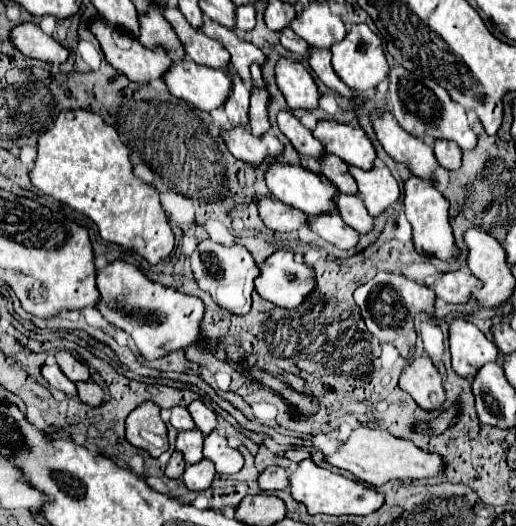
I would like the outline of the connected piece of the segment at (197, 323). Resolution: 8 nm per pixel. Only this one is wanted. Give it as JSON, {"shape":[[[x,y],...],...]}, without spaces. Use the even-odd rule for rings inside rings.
{"shape":[[[113,261],[97,271],[97,289],[101,293],[101,305],[97,305],[97,309],[111,325],[133,337],[143,359],[155,361],[173,351],[187,349],[189,345],[207,347],[207,339],[201,331],[205,303],[199,297],[161,287],[145,279],[135,265],[125,261]]]}

